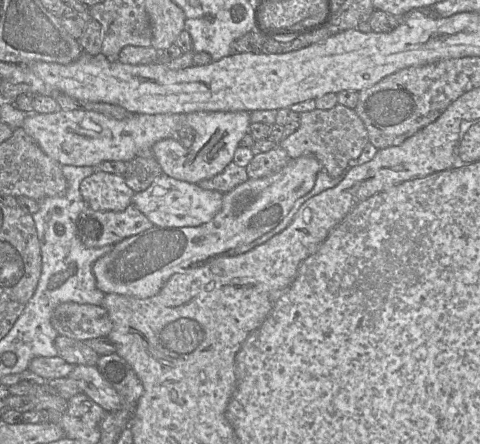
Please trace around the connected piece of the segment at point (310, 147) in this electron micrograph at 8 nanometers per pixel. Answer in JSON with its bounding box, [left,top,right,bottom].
[278,104,369,177]

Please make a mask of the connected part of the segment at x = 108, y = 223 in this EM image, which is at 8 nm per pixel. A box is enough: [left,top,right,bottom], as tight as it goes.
[76,203,153,248]

